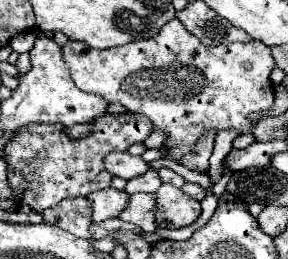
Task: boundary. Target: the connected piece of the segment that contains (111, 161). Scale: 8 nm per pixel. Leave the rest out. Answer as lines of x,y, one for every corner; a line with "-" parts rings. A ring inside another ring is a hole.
128,151
124,153
110,153
104,159
106,169
116,175
116,177
124,177
124,179
132,179
142,175
144,171
150,169
150,165
142,159
142,157
132,157

